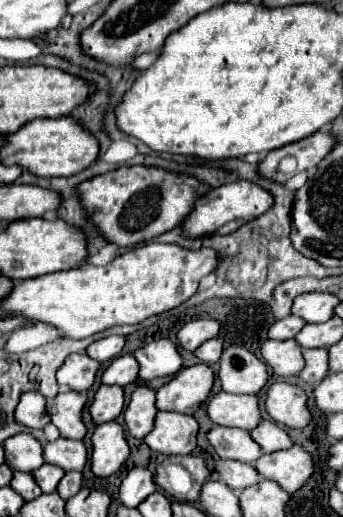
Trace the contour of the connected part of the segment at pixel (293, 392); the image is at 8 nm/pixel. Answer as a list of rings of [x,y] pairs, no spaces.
[[[274,383],[266,391],[266,413],[278,425],[290,429],[302,429],[310,423],[310,411],[306,407],[306,393],[298,385],[290,383]]]

